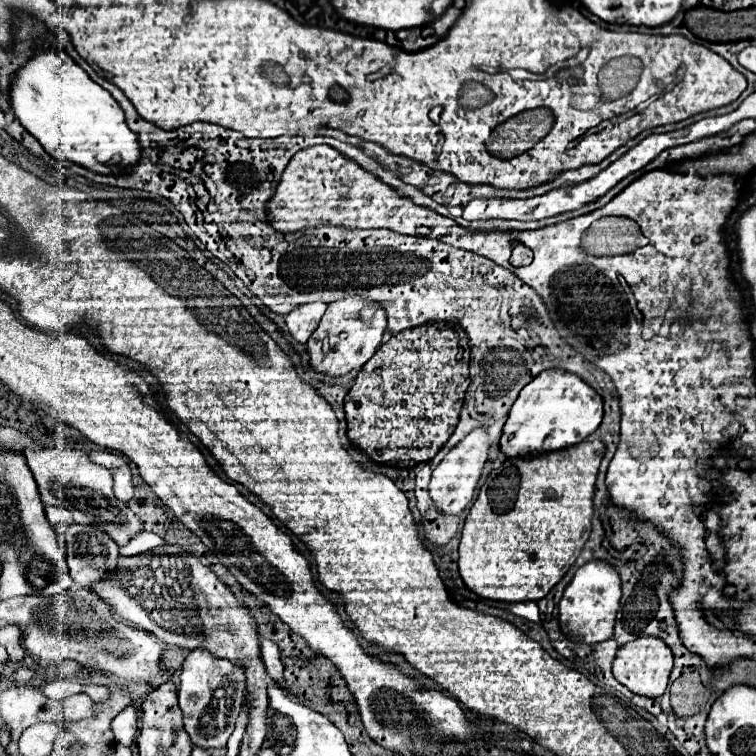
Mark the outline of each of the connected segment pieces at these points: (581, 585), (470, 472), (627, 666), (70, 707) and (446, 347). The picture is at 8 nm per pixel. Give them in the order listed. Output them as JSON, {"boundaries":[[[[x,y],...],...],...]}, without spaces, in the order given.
{"boundaries":[[[[599,559],[585,563],[583,567],[575,571],[571,583],[565,587],[565,593],[559,601],[561,631],[573,641],[583,641],[589,645],[613,637],[615,617],[619,611],[619,599],[621,599],[619,571],[613,565]]],[[[477,427],[463,441],[459,441],[445,455],[445,459],[435,467],[431,485],[429,485],[429,493],[431,493],[431,499],[435,501],[435,505],[443,513],[459,515],[471,503],[487,457],[489,457],[489,433],[487,433],[487,427]]],[[[637,637],[635,641],[621,645],[613,661],[613,675],[619,683],[623,683],[629,691],[637,695],[645,695],[653,699],[663,695],[671,669],[673,669],[673,653],[659,637]]],[[[75,693],[63,701],[63,721],[83,721],[95,717],[95,701],[85,693]]],[[[429,321],[391,335],[391,339],[359,369],[355,385],[345,397],[347,435],[351,443],[361,447],[373,461],[391,467],[415,467],[417,463],[433,459],[459,421],[463,397],[469,387],[469,359],[471,349],[467,331],[453,321]]]]}

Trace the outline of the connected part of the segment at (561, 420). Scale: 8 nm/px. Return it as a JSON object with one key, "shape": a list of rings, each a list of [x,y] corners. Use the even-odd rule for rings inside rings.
{"shape":[[[549,369],[545,373],[539,373],[529,385],[521,389],[503,427],[501,451],[507,457],[515,457],[565,449],[593,435],[599,429],[601,421],[603,399],[599,397],[599,393],[579,375],[563,369]]]}

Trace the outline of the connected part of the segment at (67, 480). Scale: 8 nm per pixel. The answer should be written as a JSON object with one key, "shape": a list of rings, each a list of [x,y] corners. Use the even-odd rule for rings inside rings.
{"shape":[[[57,445],[39,451],[27,449],[23,455],[39,485],[41,501],[45,505],[61,505],[69,509],[75,517],[75,523],[91,525],[105,531],[119,547],[125,547],[143,531],[141,519],[113,495],[113,477],[109,469],[91,463],[87,453]]]}

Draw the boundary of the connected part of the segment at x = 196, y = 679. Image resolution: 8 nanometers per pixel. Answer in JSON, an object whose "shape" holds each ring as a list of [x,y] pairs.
{"shape":[[[197,647],[187,653],[187,659],[181,671],[179,707],[183,711],[183,725],[193,745],[199,745],[203,749],[227,745],[227,739],[231,737],[235,729],[235,721],[241,713],[245,689],[247,689],[245,667],[235,665],[227,659],[215,657],[205,647]]]}

